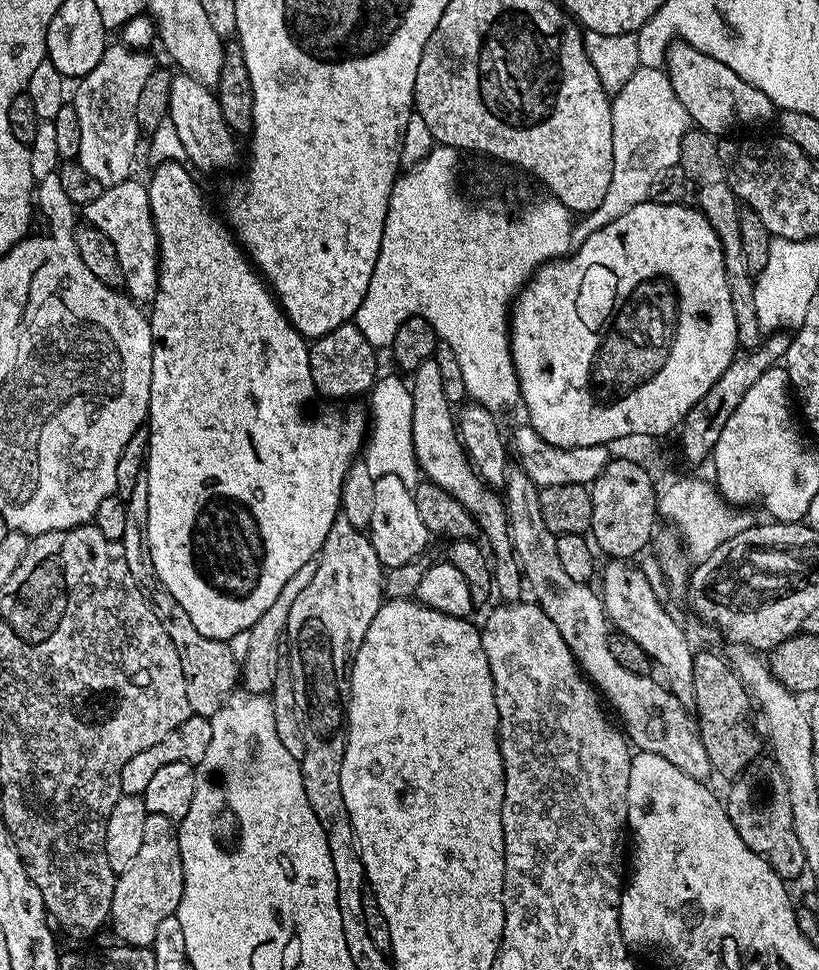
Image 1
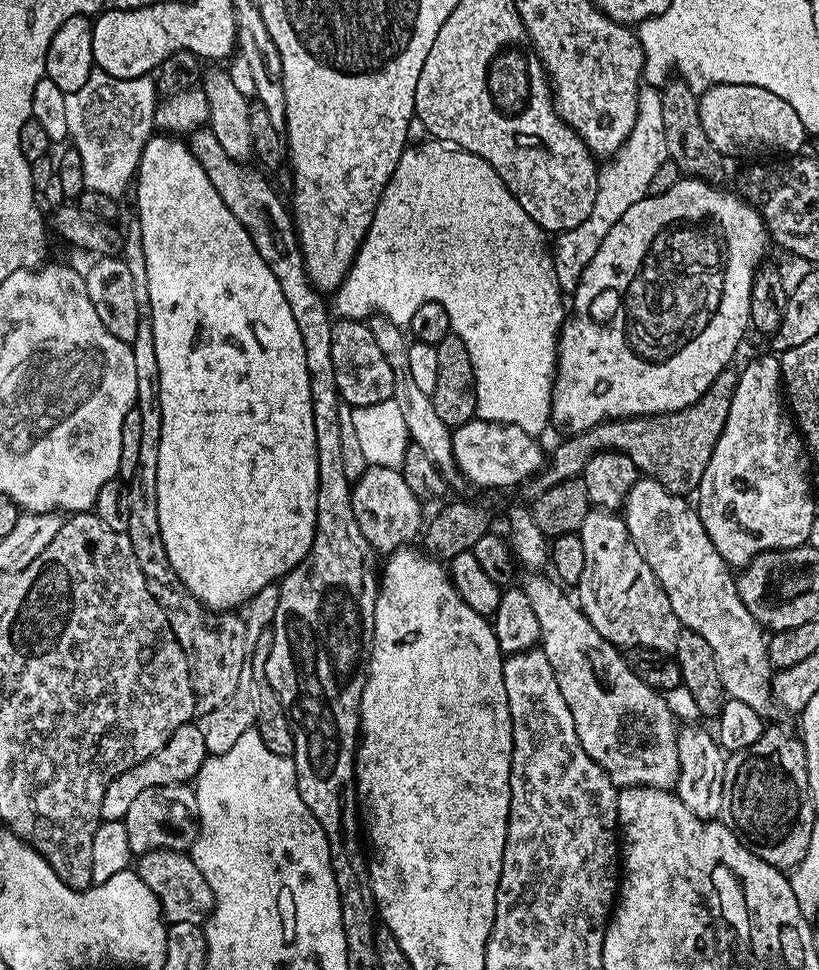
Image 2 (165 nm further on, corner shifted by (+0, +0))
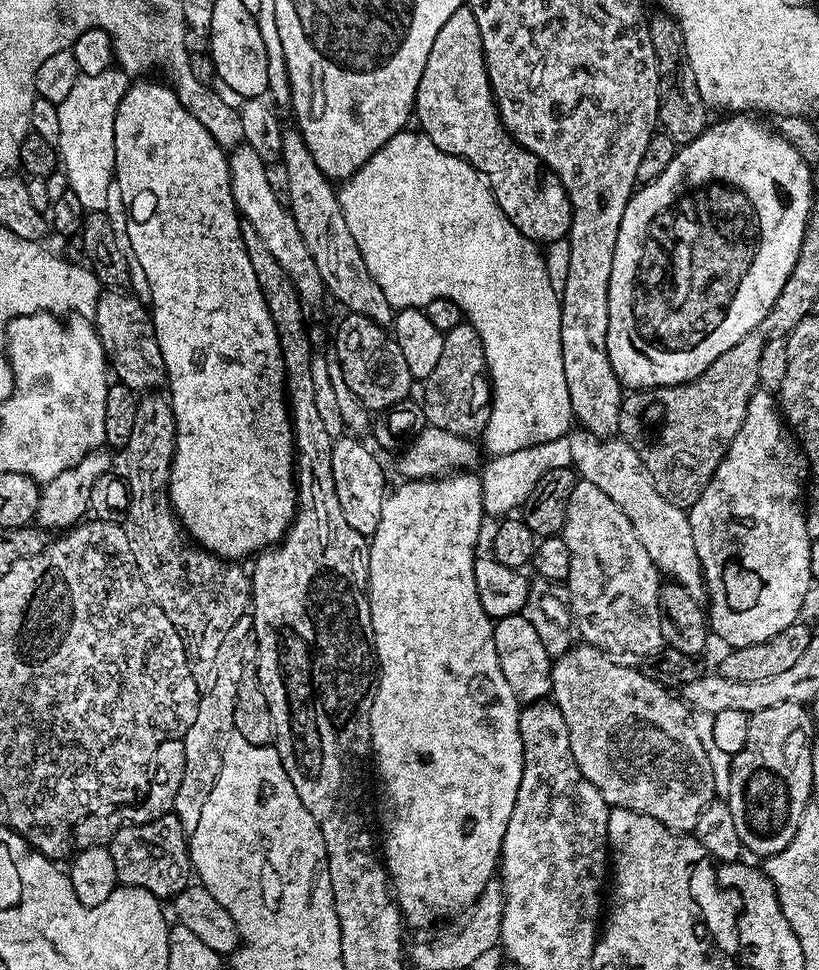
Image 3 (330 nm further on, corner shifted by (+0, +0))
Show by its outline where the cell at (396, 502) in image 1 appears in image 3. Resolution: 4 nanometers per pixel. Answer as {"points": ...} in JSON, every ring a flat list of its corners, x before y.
{"points":[[352,434,335,437,332,445,332,469,334,470,334,490,338,490,338,502,346,522,366,538,371,538,378,530,382,518,382,506,390,484,384,481,384,468,380,460,363,444,363,439]]}

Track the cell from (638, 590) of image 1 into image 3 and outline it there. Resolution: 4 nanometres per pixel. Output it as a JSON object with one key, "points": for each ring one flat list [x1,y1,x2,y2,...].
{"points":[[580,478,574,486,574,494,570,496,570,506,566,510,563,538,566,546,570,546,570,574,566,581,569,598,572,600,572,612,575,616,575,631,585,644,593,644,619,664,640,666,650,654,665,647,660,625,660,585,661,573,657,572,656,564,646,554,646,546,638,542,638,534,614,506,614,502,594,482]]}

